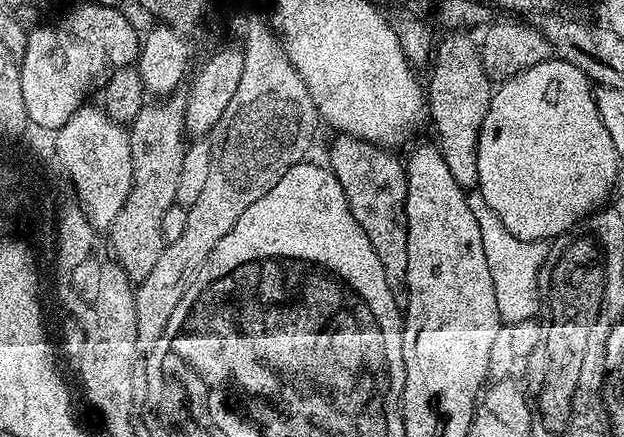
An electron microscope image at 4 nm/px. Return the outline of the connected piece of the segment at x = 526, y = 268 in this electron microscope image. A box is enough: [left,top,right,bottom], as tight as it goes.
[468,192,546,324]

